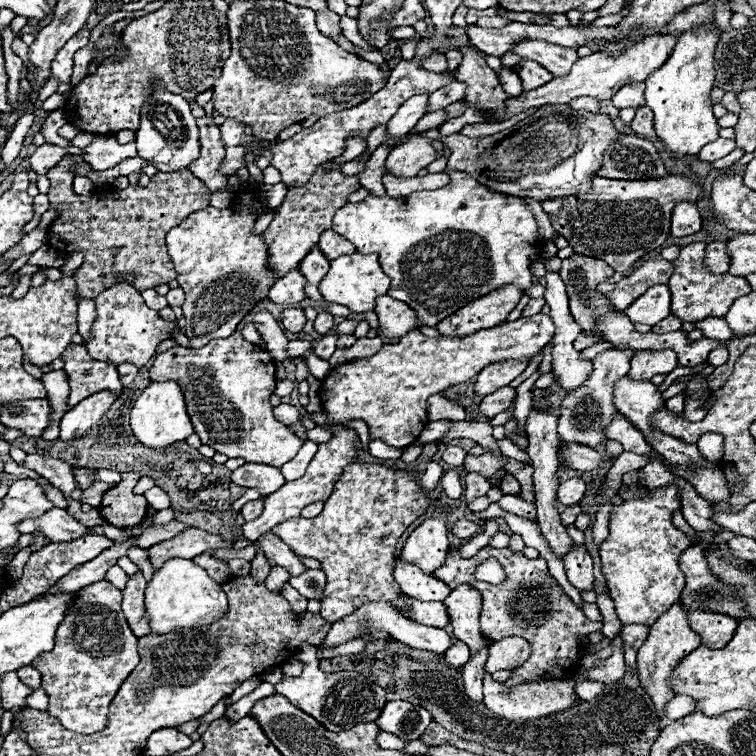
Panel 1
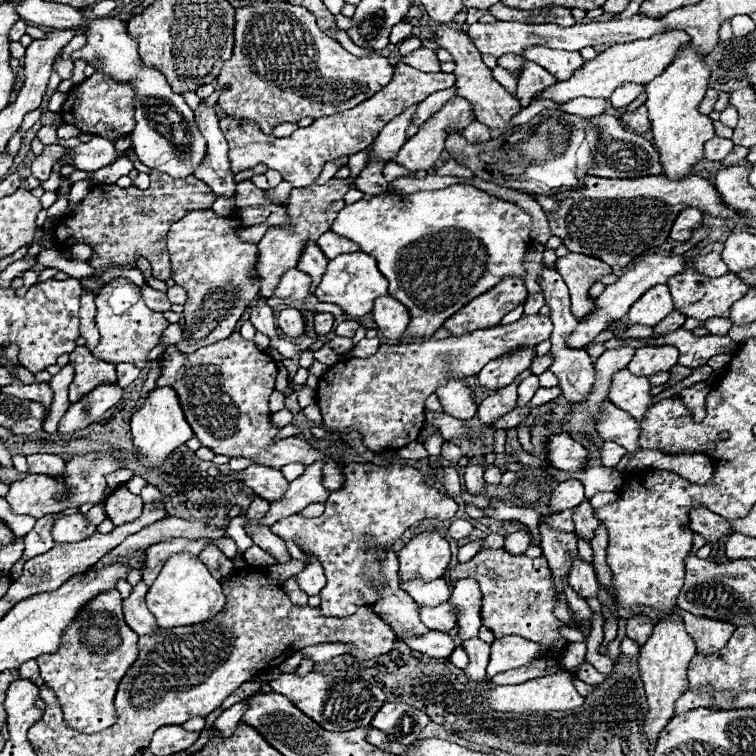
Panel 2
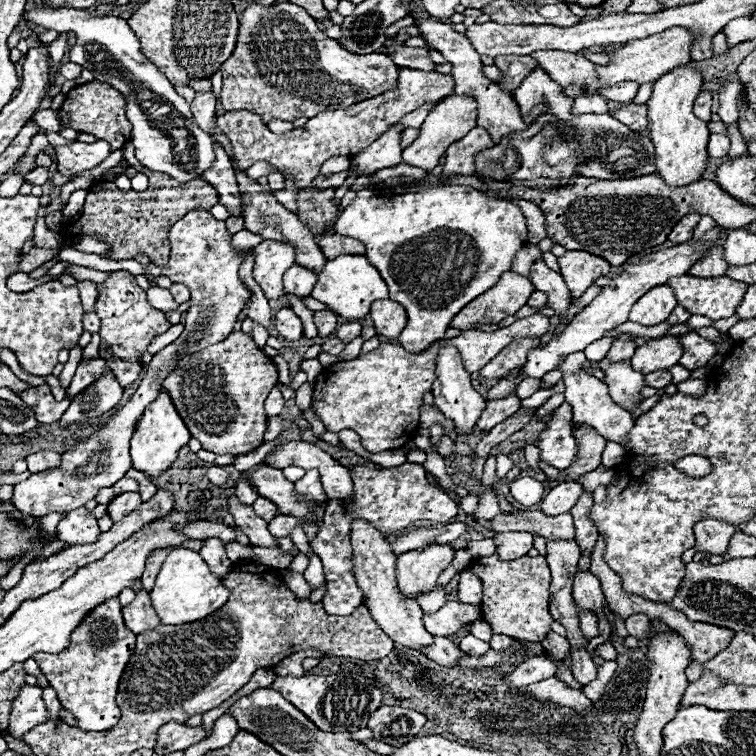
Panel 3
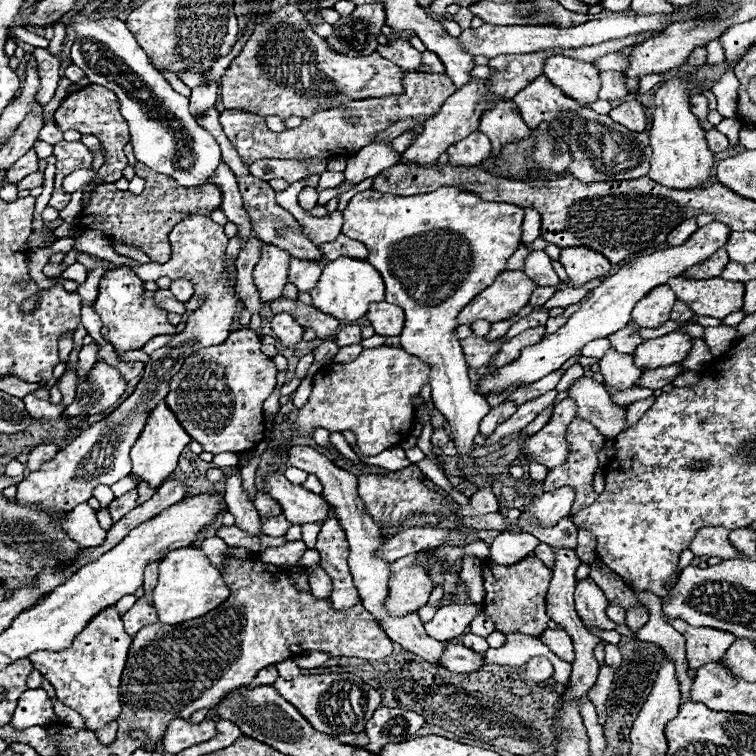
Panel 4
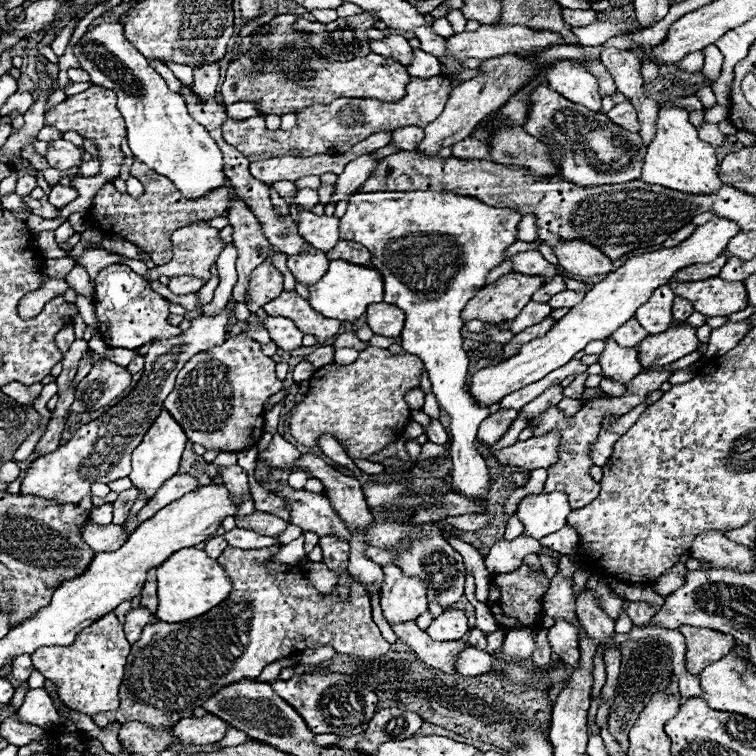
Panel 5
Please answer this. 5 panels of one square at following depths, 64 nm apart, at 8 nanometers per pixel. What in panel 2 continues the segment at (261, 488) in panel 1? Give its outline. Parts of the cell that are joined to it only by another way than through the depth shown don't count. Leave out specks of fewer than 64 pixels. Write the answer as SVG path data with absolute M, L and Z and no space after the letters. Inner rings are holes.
M252 464L250 468L230 476L230 480L238 480L240 484L248 486L256 496L270 500L270 502L280 500L286 494L288 484L290 484L282 476L280 470L270 468L270 466L262 466L262 464Z

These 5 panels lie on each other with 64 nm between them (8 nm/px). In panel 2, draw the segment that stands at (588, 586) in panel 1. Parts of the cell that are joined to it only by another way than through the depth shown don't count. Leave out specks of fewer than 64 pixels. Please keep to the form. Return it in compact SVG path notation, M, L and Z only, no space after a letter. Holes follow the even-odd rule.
M576 560L570 568L570 578L568 578L568 584L574 588L574 592L588 600L588 598L596 598L598 596L598 580L596 580L596 574L592 570L590 564L582 562L582 560Z

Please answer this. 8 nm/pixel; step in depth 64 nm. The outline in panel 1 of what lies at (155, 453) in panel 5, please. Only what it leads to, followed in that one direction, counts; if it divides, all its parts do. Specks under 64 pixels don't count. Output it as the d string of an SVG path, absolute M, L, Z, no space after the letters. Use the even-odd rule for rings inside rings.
M150 382L150 386L142 392L142 396L136 400L136 406L132 408L130 424L138 442L154 450L164 450L166 446L182 442L194 434L194 426L186 414L184 396L176 382Z

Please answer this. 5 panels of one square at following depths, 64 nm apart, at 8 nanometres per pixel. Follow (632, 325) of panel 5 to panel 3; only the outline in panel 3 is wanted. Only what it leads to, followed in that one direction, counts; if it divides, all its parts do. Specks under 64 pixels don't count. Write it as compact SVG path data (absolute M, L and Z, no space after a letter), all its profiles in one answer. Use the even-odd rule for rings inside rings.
M626 332L614 336L612 348L610 348L610 352L608 352L606 358L610 362L620 362L620 360L626 360L626 358L632 358L632 354L636 350L636 342L634 340L636 340L636 336L626 334Z

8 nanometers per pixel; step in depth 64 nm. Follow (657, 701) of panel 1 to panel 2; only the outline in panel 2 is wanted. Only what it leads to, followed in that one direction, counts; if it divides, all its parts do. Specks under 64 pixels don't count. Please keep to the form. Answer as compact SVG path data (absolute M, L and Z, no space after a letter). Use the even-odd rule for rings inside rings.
M678 620L658 622L654 626L652 636L640 650L640 674L642 674L642 682L646 688L646 696L648 696L648 714L646 714L642 734L646 736L650 750L654 750L666 722L670 722L674 718L676 700L680 698L680 694L684 694L688 690L686 668L694 654L696 654L696 644L692 644L692 638L686 634L682 622L678 622Z

